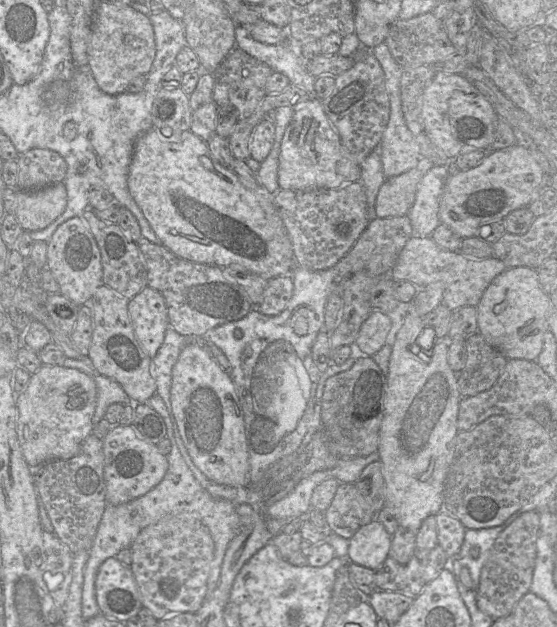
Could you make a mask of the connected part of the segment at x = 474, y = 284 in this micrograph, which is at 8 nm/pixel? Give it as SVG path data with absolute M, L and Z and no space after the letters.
M412 236L399 254L390 278L394 281L409 281L418 289L441 282L444 288L441 304L454 312L464 306L476 307L491 281L506 269L505 264L494 256L469 258L460 251L448 251L439 247L431 237Z

